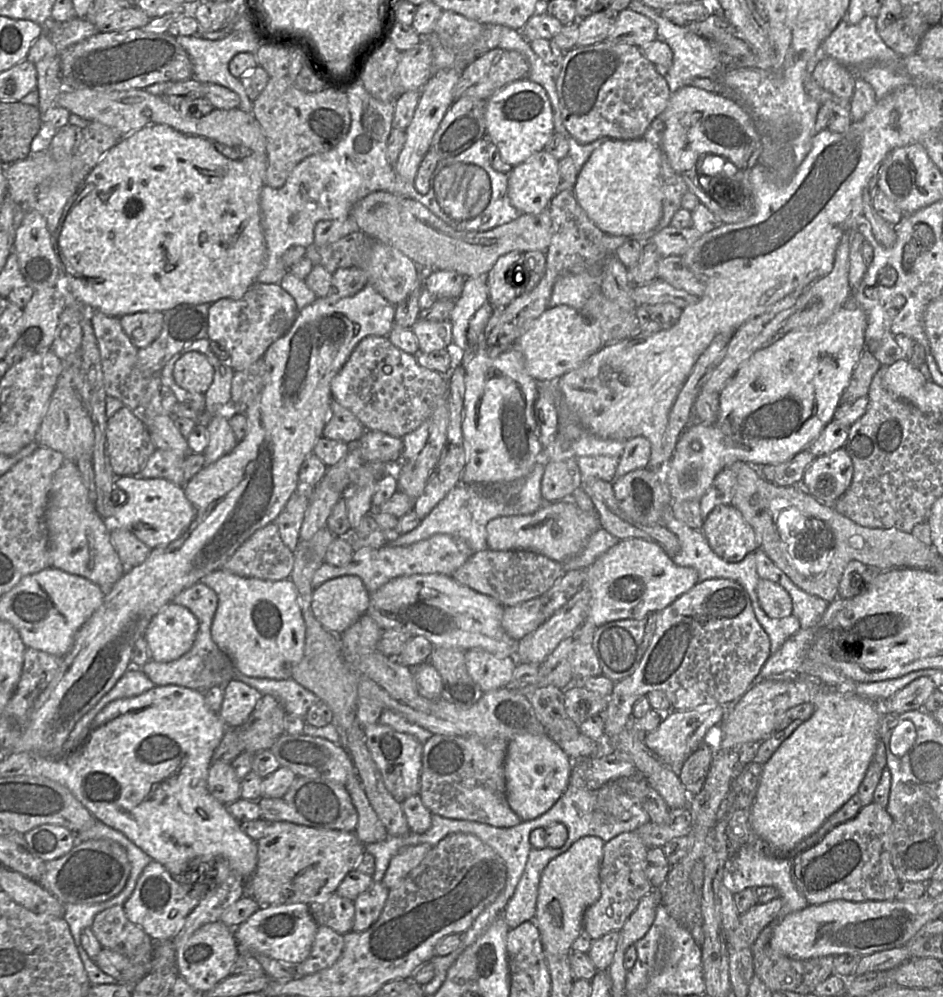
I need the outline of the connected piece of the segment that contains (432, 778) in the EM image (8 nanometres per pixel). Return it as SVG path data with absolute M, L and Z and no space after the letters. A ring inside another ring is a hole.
M433 734L424 744L419 796L435 815L470 820L508 828L522 822L510 808L506 795L505 761L508 742L502 738L481 738Z

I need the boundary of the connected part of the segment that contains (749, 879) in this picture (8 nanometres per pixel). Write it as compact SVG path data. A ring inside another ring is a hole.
M742 846L734 852L729 848L729 853L724 864L723 884L730 891L730 893L736 894L747 888L771 886L777 889L779 897L783 902L779 916L759 933L757 940L752 946L752 952L753 950L758 950L769 943L775 923L784 918L786 915L803 910L809 906L806 898L797 890L792 879L791 871L793 857L776 858L767 856L764 853L774 855L773 852L770 852L769 849L766 848Z

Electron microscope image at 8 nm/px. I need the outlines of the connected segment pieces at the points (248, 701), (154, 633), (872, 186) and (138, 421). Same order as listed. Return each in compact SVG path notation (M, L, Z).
M239 680L224 686L224 698L218 712L227 728L237 728L247 721L257 702L263 696L259 691Z
M174 602L164 605L149 623L144 638L150 658L157 662L172 662L192 647L199 622L186 607Z
M878 174L871 178L863 191L863 220L870 223L873 235L880 244L892 247L897 239L894 227L877 214L872 204L873 193L878 189L877 182Z
M127 406L108 418L106 441L116 477L138 475L156 449L139 413Z

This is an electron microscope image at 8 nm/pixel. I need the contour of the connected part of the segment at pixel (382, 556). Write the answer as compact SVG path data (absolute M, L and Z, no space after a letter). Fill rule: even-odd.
M435 534L409 546L362 547L353 553L351 562L345 566L337 567L324 562L315 571L311 583L315 588L333 578L354 575L361 579L370 595L385 583L400 576L443 574L452 577L473 554L463 540L448 534Z

